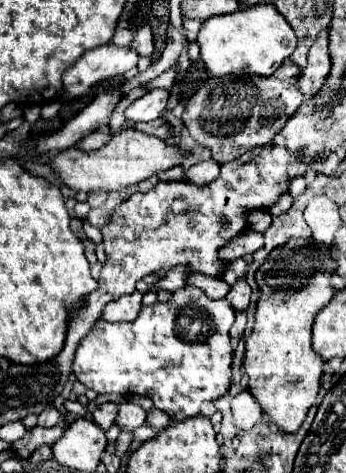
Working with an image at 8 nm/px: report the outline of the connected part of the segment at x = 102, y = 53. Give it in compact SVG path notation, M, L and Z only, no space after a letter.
M114 43L100 45L98 49L86 51L70 69L64 71L62 81L68 95L84 95L92 85L124 75L138 63L138 53L130 47L118 47Z

